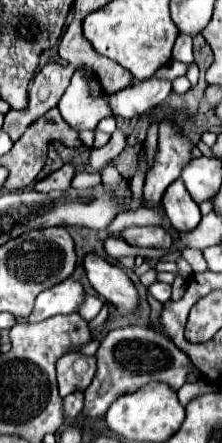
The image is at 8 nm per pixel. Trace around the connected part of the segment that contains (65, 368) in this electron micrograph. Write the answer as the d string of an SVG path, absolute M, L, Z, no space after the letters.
M66 353L56 363L56 378L62 398L74 391L84 391L96 371L96 359L80 353Z

